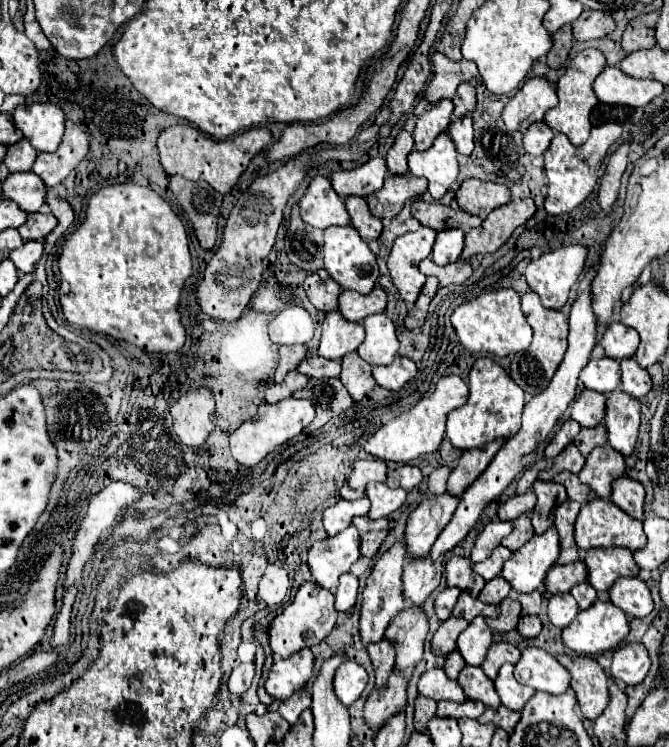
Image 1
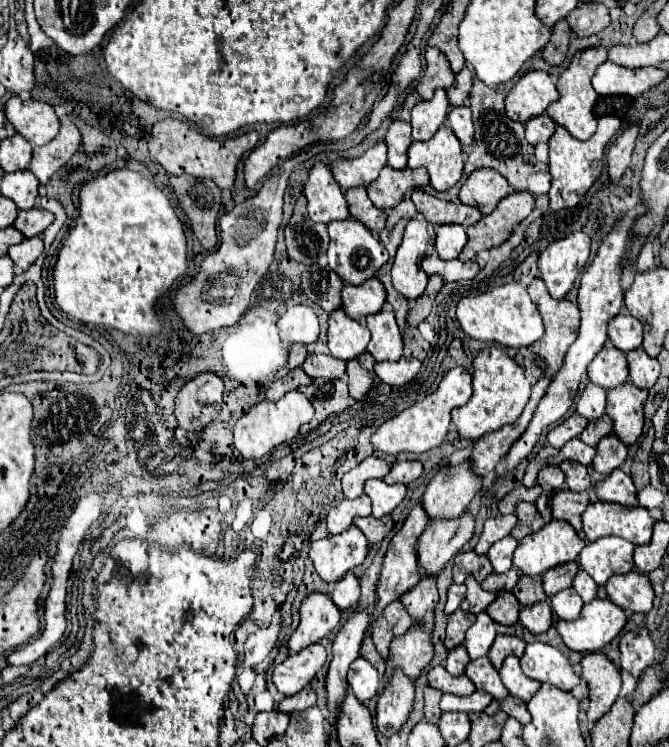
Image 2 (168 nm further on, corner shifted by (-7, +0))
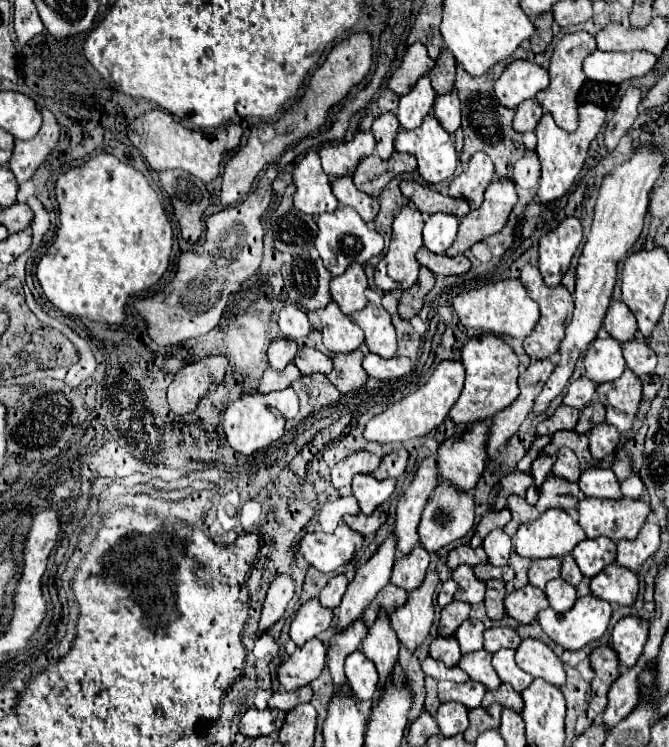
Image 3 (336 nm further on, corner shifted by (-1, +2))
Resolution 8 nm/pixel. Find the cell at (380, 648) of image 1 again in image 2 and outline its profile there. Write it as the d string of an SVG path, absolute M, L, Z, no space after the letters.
M391 602L383 610L383 614L375 620L375 624L371 628L371 636L373 636L375 648L377 648L377 652L381 654L383 660L389 656L391 640L401 636L403 632L407 632L411 626L413 626L413 620L403 610L401 602Z

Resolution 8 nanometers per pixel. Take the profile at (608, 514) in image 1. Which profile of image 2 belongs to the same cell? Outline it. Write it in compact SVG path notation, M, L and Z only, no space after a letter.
M591 502L583 512L583 532L589 542L603 536L619 536L635 546L651 540L653 518L641 506L625 508L611 502Z

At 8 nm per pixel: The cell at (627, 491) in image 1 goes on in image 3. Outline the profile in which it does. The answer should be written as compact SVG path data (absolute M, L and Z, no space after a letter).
M587 468L579 476L579 488L585 496L593 498L619 498L619 482L613 474L613 470L603 470L603 468Z

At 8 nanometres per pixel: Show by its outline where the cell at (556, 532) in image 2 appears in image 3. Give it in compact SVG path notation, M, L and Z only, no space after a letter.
M559 508L545 510L535 522L521 524L515 534L515 552L525 558L565 556L585 540L579 524Z

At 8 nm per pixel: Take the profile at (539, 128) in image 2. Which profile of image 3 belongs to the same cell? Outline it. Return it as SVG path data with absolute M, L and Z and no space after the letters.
M525 100L515 108L515 118L513 118L513 128L517 132L527 132L527 130L535 130L535 126L541 120L541 106L537 100Z

